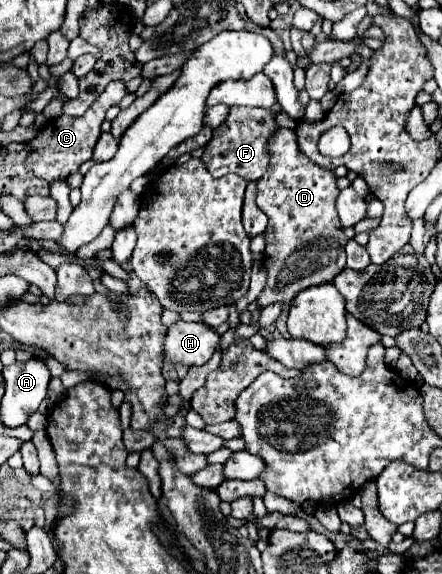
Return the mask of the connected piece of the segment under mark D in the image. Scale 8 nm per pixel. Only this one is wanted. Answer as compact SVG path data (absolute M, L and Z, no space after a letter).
M278 128L270 140L270 168L266 176L258 180L258 208L268 216L266 226L266 250L264 266L268 282L258 296L260 308L274 302L290 302L298 292L310 286L332 282L334 276L346 266L344 246L348 238L342 232L342 224L334 210L338 196L336 176L332 170L318 168L312 160L306 160L298 148L294 130Z

